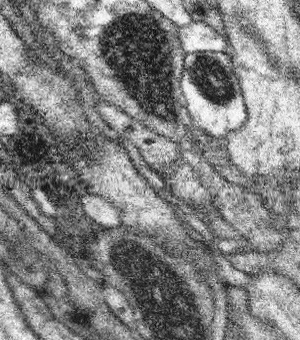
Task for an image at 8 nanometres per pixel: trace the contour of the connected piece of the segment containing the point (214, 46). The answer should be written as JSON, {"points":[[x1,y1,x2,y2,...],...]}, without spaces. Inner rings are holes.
{"points":[[193,21,189,26,179,28,179,41,186,55,190,52,225,52,228,48,227,37,204,22]]}

